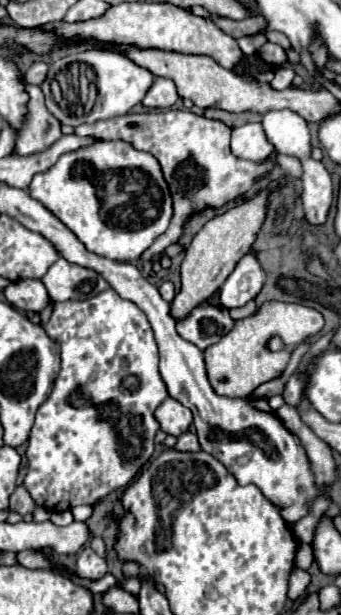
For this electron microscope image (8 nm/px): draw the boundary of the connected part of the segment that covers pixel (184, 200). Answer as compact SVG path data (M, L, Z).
M179 109L127 113L89 125L83 123L75 127L75 135L95 139L123 139L135 149L149 151L159 161L173 199L173 219L169 229L141 255L141 259L149 259L155 253L165 251L169 245L179 243L183 237L183 229L191 217L205 209L219 209L229 201L249 193L253 185L267 177L267 173L271 173L277 165L273 159L251 163L235 157L229 149L231 127L227 127L223 121L199 117L191 111Z

